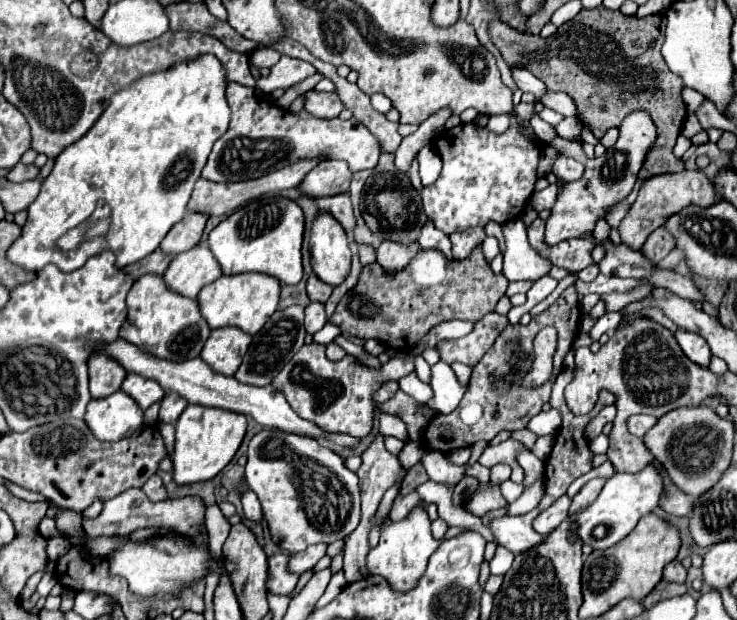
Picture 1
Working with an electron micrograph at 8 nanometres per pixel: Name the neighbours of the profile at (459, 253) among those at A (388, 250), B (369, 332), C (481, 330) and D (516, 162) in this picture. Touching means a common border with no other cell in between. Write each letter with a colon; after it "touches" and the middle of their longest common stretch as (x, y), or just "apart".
A: apart
B: touches (467, 257)
C: apart
D: touches (465, 229)

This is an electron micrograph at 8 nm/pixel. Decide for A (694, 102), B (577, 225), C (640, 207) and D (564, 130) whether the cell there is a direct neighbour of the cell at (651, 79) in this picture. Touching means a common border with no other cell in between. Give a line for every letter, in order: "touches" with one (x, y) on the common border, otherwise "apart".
A: touches (683, 100)
B: touches (654, 131)
C: touches (664, 173)
D: touches (580, 122)

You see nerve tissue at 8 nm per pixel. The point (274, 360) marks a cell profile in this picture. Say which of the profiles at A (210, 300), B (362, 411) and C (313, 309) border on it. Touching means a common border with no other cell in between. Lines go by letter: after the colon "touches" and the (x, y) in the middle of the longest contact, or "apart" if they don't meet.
A: touches (264, 324)
B: touches (286, 364)
C: touches (303, 321)

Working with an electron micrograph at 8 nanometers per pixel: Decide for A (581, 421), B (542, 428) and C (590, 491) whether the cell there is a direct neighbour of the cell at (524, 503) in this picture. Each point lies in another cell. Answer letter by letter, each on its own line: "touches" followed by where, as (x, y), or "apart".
A: touches (544, 492)
B: apart
C: apart

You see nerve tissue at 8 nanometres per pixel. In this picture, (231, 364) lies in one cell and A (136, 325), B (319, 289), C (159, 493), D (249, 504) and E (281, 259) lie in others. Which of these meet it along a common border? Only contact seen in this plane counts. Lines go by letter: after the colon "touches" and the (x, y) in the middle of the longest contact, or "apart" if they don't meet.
A: touches (205, 342)
B: apart
C: apart
D: apart
E: apart

